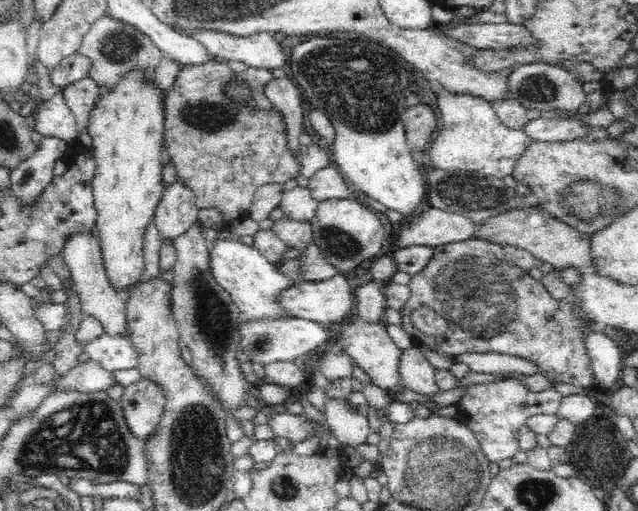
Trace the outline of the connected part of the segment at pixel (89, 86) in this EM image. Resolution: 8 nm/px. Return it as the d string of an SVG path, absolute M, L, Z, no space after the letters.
M88 76L67 85L63 89L66 105L76 119L77 133L89 126L91 111L96 106L96 98L101 92L102 88Z

